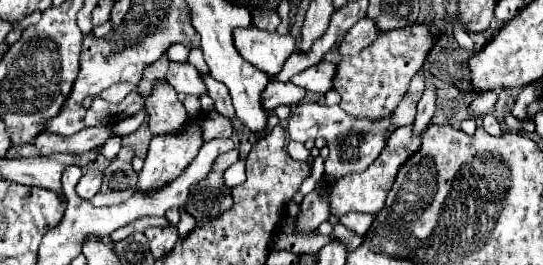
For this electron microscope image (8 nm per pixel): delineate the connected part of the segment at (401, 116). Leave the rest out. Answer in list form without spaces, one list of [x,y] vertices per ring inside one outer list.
[[[421,74],[413,76],[413,80],[411,80],[411,84],[409,84],[409,90],[407,90],[407,94],[405,94],[405,98],[403,98],[403,102],[399,102],[399,106],[395,108],[395,112],[393,112],[393,116],[391,116],[391,124],[393,124],[395,128],[399,128],[399,126],[409,126],[409,124],[413,122],[413,118],[415,118],[415,106],[417,106],[417,102],[421,100],[423,90],[425,90],[423,76],[421,76]]]

